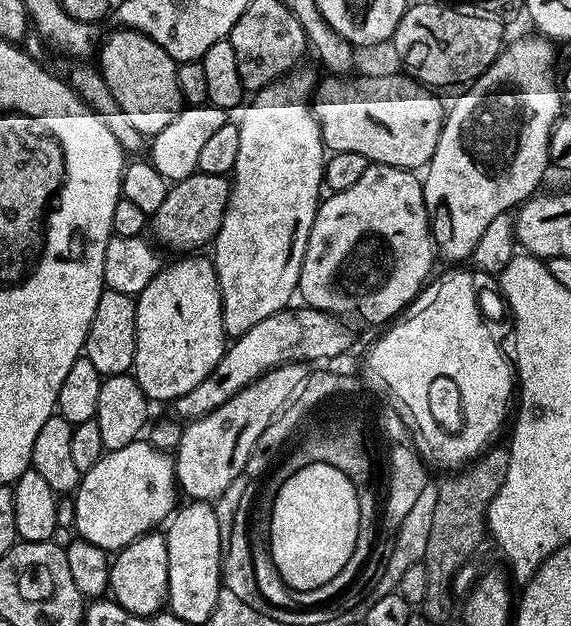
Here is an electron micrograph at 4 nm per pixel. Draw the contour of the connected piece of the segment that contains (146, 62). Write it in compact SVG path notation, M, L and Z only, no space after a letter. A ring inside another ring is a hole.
M120 27L104 42L103 49L98 49L98 54L97 67L109 90L112 91L117 106L145 137L153 138L158 132L165 130L165 126L169 126L169 122L173 122L173 118L177 118L177 114L183 111L185 101L177 86L177 63L166 53L161 44L151 40L144 33Z

